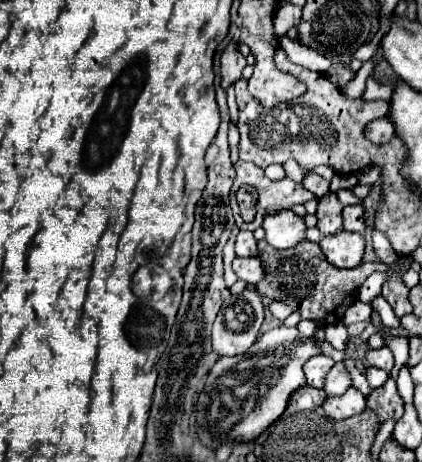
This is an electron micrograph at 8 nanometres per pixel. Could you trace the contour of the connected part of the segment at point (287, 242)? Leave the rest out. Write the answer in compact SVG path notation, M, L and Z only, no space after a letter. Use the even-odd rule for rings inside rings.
M281 209L263 215L265 241L275 249L289 249L305 239L303 217L297 217L291 209Z

